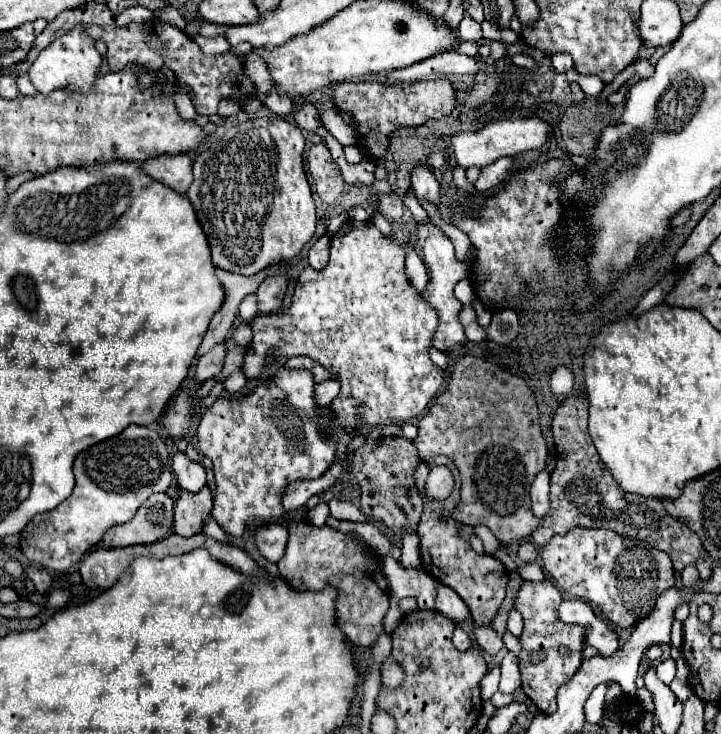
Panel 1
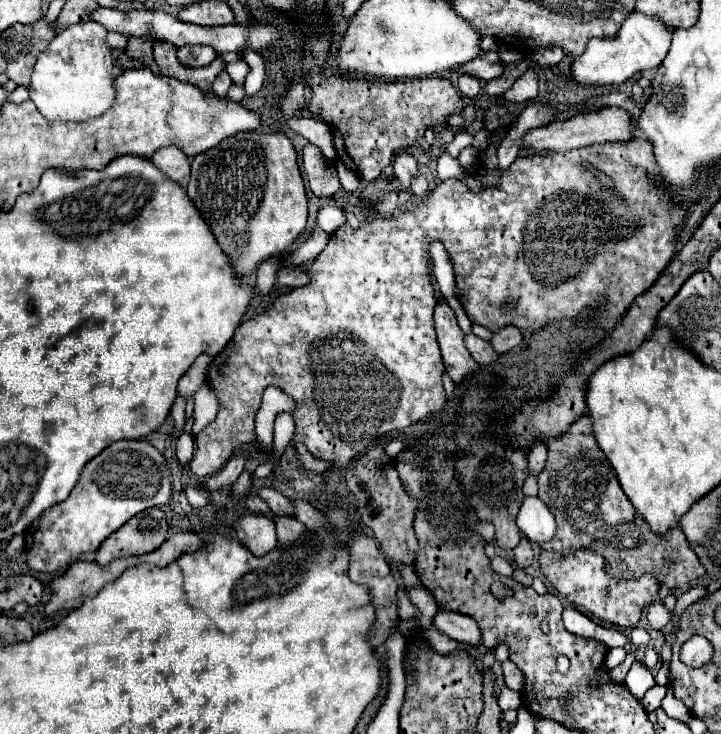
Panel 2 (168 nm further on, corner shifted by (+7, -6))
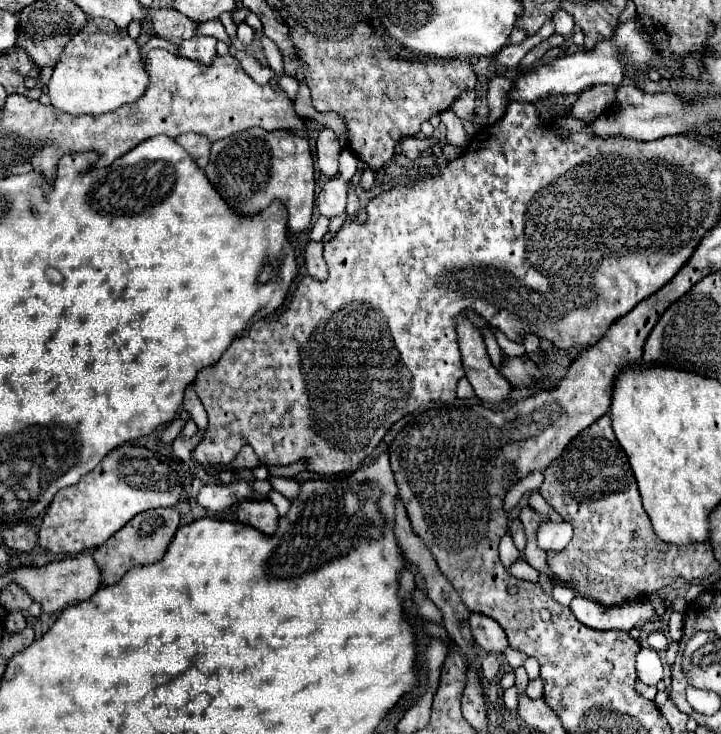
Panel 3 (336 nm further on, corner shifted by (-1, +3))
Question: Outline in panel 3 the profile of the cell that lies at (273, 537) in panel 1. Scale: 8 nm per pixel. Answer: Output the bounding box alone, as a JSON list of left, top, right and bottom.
[237,499,279,535]

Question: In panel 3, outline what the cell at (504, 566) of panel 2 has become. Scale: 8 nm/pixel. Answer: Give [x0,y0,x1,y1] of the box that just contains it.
[509,559,539,581]

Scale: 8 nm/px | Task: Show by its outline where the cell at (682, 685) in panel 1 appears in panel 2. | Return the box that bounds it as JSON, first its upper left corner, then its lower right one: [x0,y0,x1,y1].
[642,685,667,713]

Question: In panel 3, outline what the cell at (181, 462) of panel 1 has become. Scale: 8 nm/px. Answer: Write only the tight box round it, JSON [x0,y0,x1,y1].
[197,481,255,511]

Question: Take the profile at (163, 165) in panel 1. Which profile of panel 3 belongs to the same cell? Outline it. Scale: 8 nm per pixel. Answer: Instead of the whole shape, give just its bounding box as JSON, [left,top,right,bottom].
[175,133,211,167]

